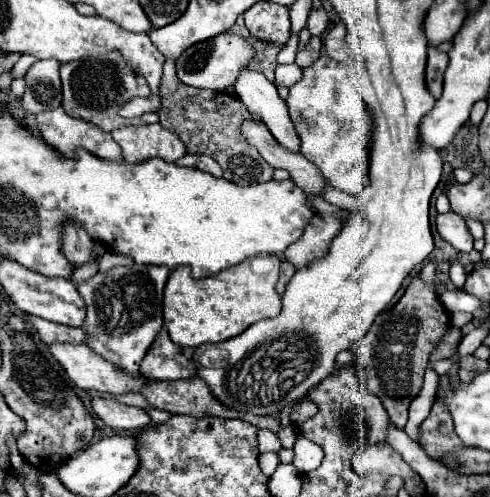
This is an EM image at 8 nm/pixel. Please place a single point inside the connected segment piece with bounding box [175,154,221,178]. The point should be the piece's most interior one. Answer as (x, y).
(204, 163)

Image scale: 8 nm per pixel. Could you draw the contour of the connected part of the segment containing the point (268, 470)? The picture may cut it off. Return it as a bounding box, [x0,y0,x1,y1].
[259,452,279,476]

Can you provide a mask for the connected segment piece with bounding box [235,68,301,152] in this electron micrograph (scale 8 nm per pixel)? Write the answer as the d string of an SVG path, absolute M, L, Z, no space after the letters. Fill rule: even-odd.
M245 68L235 84L237 98L247 106L249 114L269 128L273 138L289 152L299 152L301 140L293 128L287 114L285 100L277 94L275 84L271 84L263 74Z

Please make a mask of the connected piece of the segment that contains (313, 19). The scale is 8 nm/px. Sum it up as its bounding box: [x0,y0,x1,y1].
[307,10,329,36]

